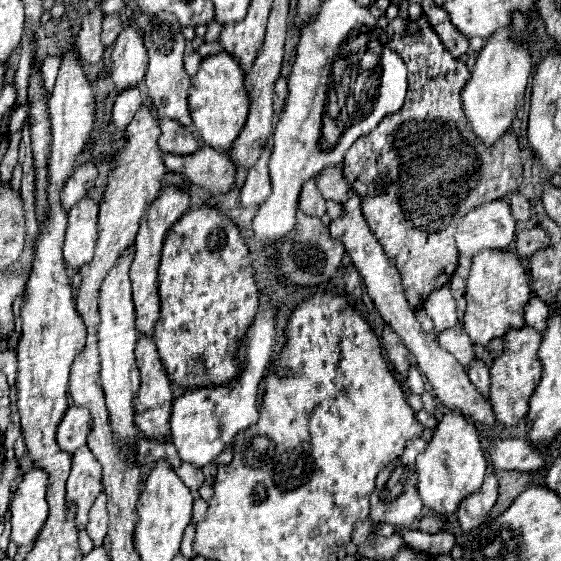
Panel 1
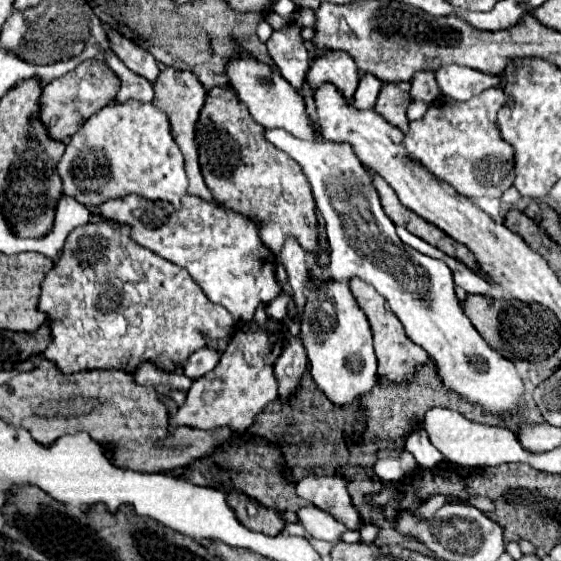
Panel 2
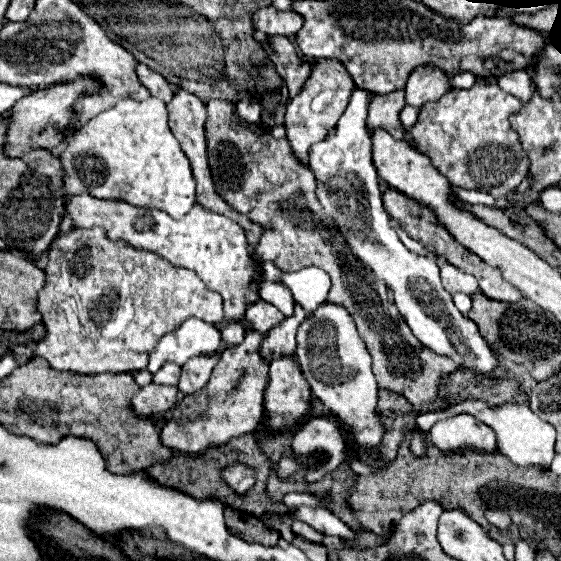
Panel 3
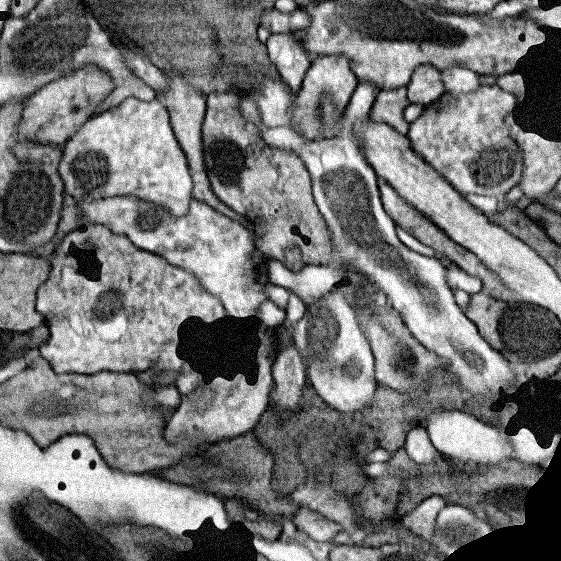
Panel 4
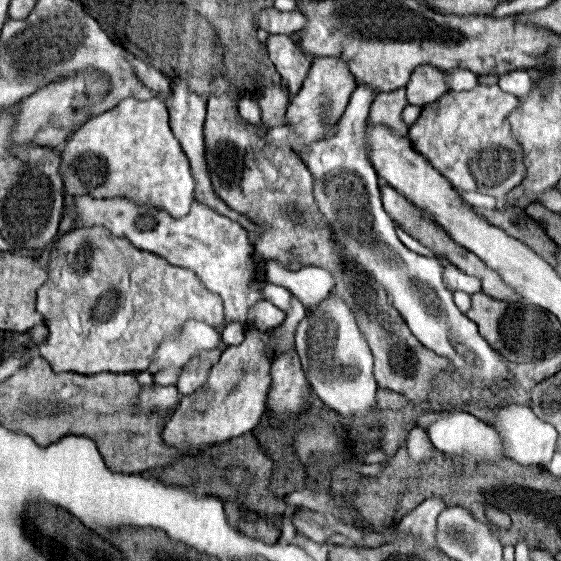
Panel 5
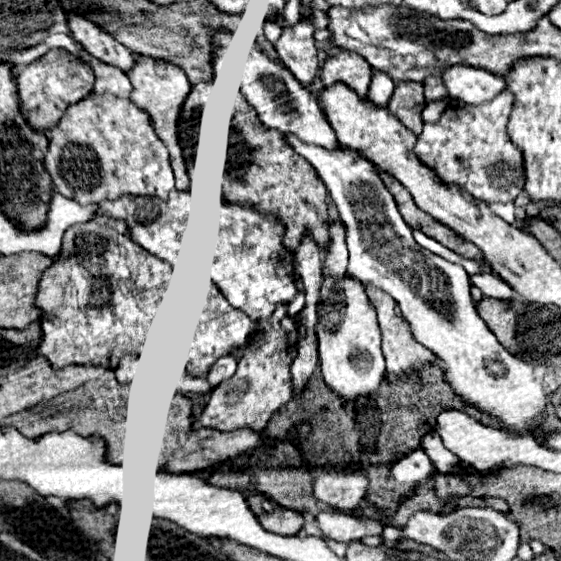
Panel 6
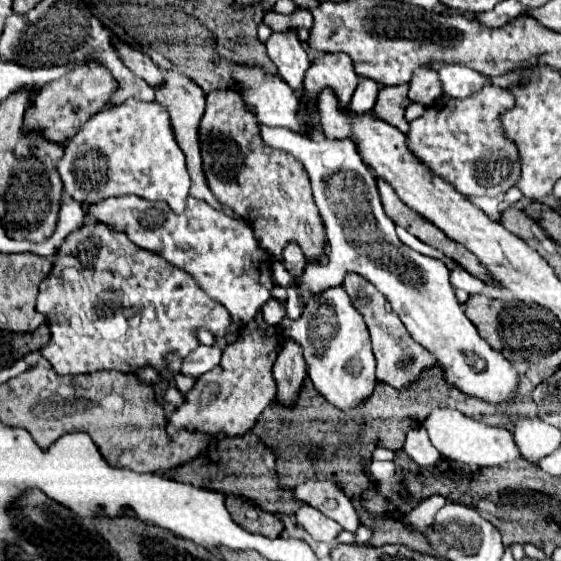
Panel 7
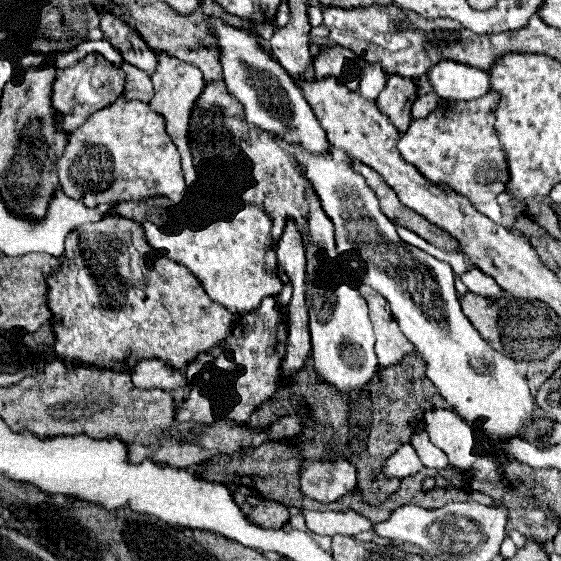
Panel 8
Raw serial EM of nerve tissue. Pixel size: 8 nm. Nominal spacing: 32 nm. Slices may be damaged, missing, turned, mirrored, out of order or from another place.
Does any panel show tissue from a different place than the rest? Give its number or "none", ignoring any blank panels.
1

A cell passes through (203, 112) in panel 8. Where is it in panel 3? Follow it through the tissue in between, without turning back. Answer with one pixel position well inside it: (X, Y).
(271, 189)

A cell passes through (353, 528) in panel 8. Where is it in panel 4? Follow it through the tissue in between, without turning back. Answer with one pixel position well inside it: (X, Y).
(319, 528)

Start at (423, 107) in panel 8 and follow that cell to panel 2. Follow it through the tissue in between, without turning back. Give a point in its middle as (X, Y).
(419, 109)

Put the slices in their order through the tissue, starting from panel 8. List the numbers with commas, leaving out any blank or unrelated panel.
8, 6, 2, 7, 4, 5, 3

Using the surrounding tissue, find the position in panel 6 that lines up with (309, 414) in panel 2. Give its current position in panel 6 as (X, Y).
(320, 416)

